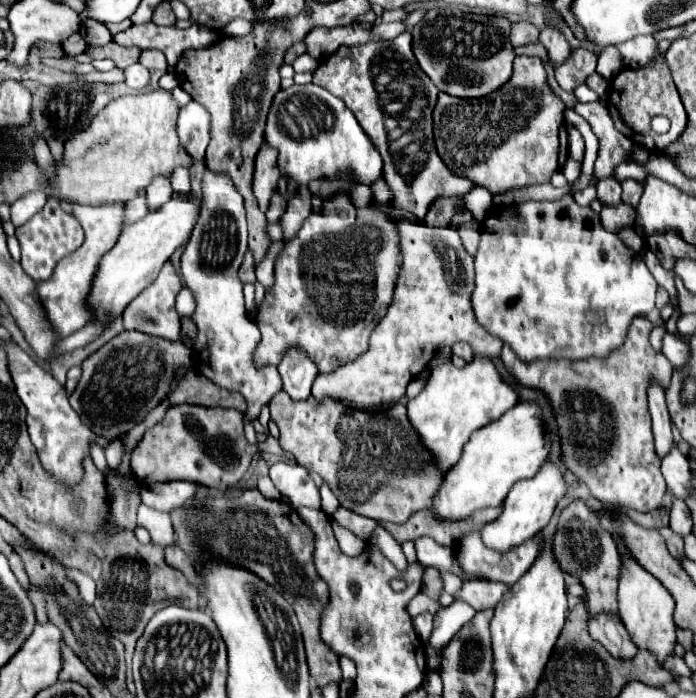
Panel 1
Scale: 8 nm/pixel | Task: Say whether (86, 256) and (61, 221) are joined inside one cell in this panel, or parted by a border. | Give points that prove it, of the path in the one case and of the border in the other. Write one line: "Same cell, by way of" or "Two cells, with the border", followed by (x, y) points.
Two cells, with the border (37, 283), (47, 282), (52, 277), (54, 268), (60, 263), (60, 260), (79, 250), (80, 246), (85, 242), (84, 229), (74, 215)

